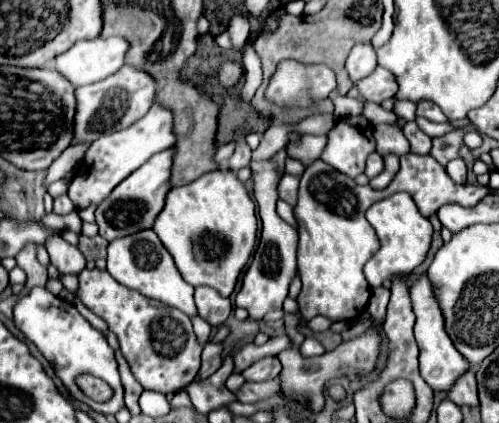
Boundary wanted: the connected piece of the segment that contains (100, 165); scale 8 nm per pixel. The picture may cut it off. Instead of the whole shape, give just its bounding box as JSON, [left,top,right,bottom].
[68,106,174,208]

